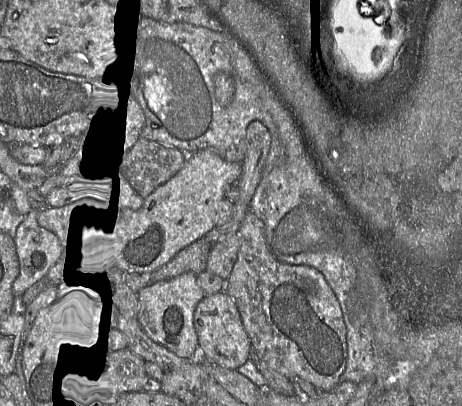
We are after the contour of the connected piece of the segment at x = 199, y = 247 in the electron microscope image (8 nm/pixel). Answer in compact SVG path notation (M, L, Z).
M199 239L179 251L169 262L151 273L151 282L169 280L186 272L197 276L206 270L212 243Z

